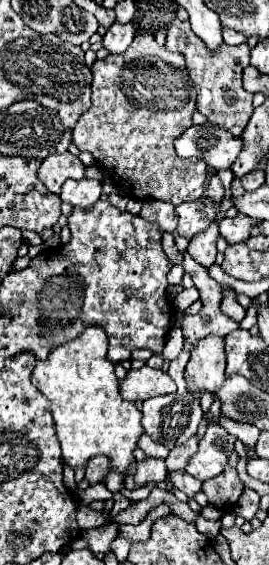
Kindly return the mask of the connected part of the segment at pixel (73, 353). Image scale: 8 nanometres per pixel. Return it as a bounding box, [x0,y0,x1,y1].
[32,326,144,478]

